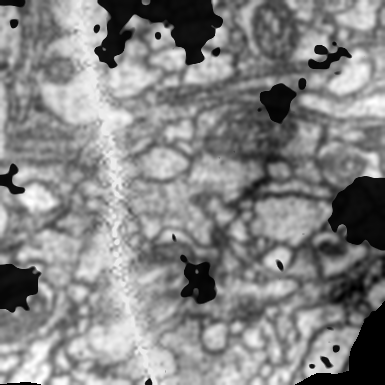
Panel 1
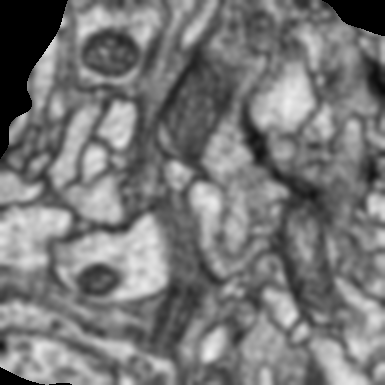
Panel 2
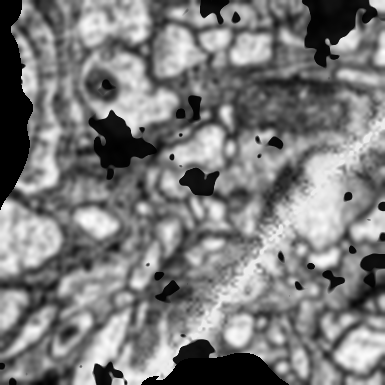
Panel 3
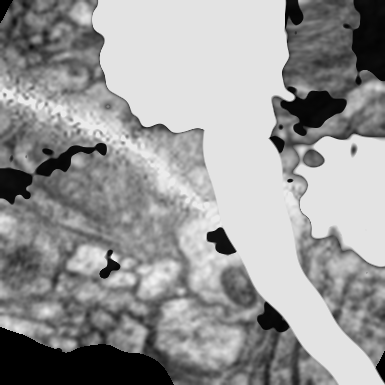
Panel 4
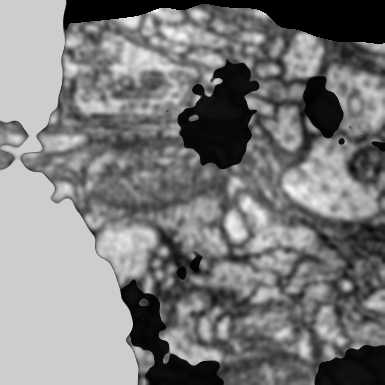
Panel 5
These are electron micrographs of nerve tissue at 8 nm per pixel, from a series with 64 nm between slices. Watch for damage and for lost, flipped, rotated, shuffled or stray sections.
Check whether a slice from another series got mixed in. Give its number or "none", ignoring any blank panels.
none

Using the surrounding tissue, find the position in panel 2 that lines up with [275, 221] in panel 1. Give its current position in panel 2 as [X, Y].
[285, 121]

